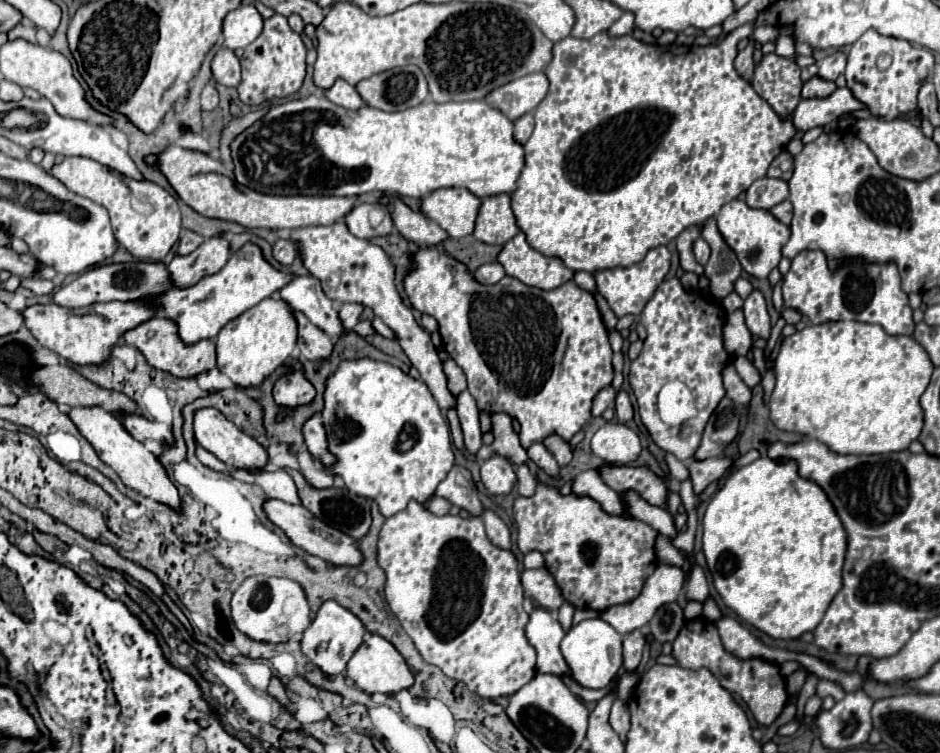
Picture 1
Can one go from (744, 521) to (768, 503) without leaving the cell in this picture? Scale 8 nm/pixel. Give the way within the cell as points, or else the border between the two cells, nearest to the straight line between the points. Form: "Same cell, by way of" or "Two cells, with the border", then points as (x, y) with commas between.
Same cell, by way of (761, 517)

